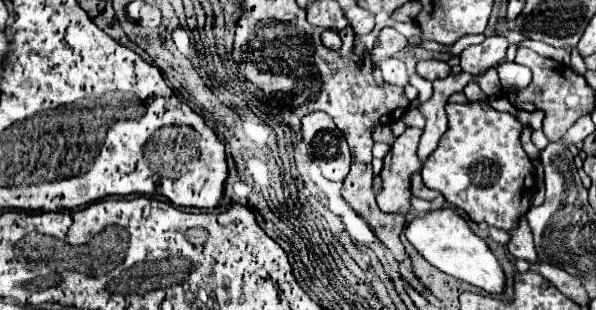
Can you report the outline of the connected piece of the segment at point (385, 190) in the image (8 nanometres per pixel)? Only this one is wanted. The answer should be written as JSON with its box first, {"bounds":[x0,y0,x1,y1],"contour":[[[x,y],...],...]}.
{"bounds":[377,127,421,215],"contour":[[[407,127],[385,155],[385,165],[379,173],[383,185],[377,193],[377,203],[385,213],[407,215],[411,209],[411,175],[421,171],[421,161],[417,157],[419,137],[421,129]]]}

